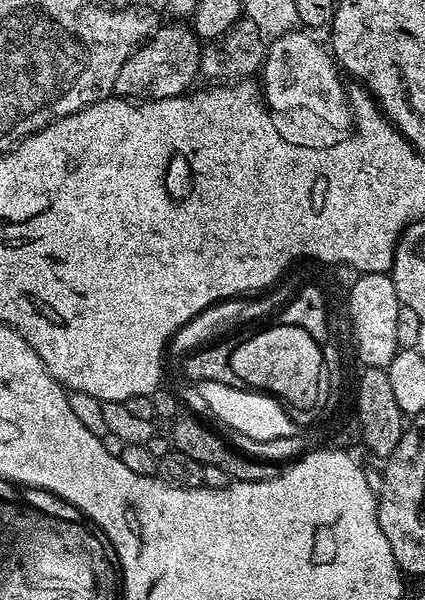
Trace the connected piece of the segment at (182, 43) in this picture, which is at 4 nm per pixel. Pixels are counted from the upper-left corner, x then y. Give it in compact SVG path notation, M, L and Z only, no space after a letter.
M191 26L164 27L155 32L147 41L140 44L132 55L118 69L116 78L117 96L129 101L151 101L169 99L185 94L193 86L196 74L200 71L201 40Z

